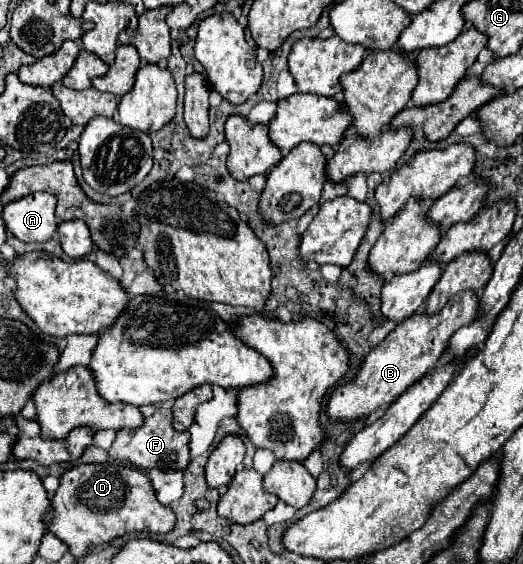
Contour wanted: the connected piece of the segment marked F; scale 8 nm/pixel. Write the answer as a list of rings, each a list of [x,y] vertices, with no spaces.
[[[158,408],[150,418],[146,418],[144,426],[140,426],[136,430],[118,430],[116,440],[114,440],[112,448],[108,450],[108,454],[116,460],[126,460],[144,470],[152,470],[152,468],[186,470],[186,466],[190,462],[188,442],[190,442],[188,432],[176,432],[172,428],[172,410]]]

